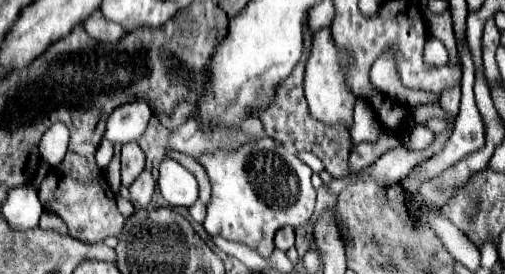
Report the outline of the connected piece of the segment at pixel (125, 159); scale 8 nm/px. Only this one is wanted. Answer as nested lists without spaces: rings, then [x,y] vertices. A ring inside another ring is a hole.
[[[125,144],[121,150],[121,184],[129,188],[145,168],[145,154],[139,144]]]

